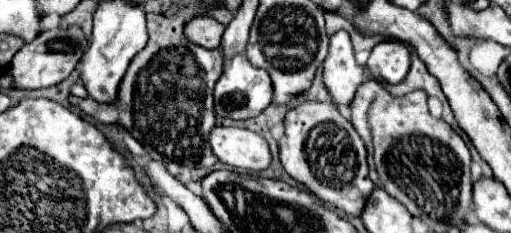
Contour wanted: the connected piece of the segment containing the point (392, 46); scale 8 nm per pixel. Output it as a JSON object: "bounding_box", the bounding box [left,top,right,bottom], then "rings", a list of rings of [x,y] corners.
{"bounding_box":[367,40,411,84],"rings":[[[399,40],[379,42],[369,56],[367,68],[381,84],[399,84],[405,80],[411,66],[409,48]]]}

